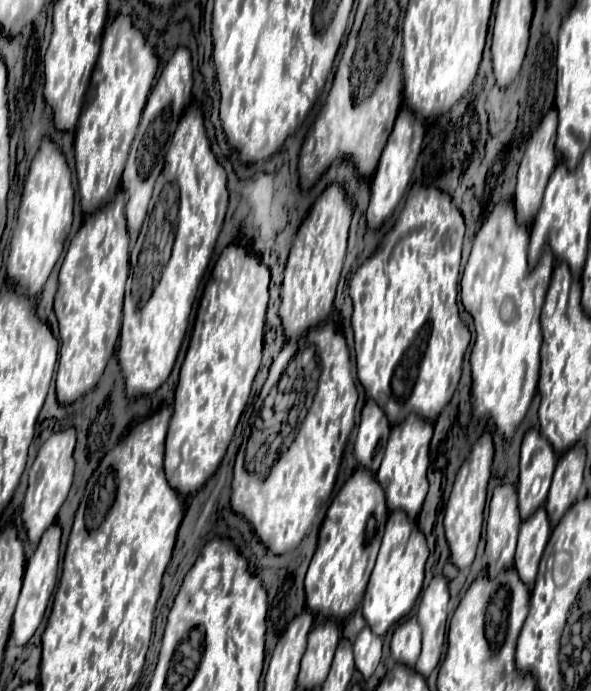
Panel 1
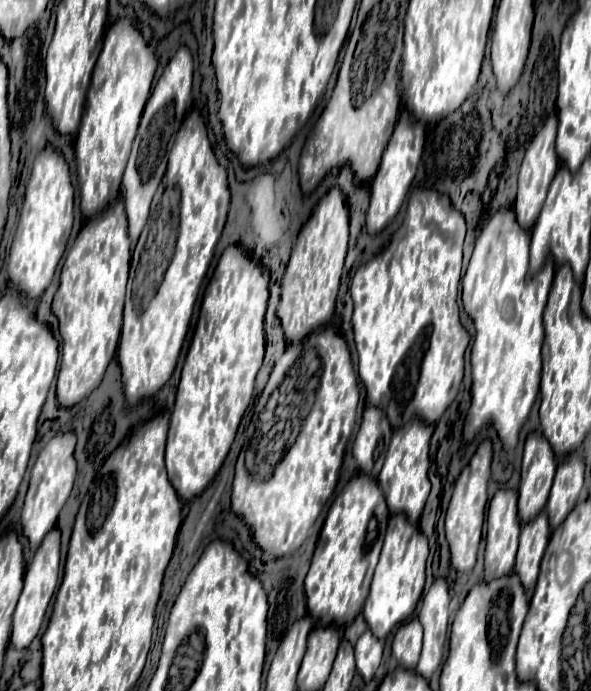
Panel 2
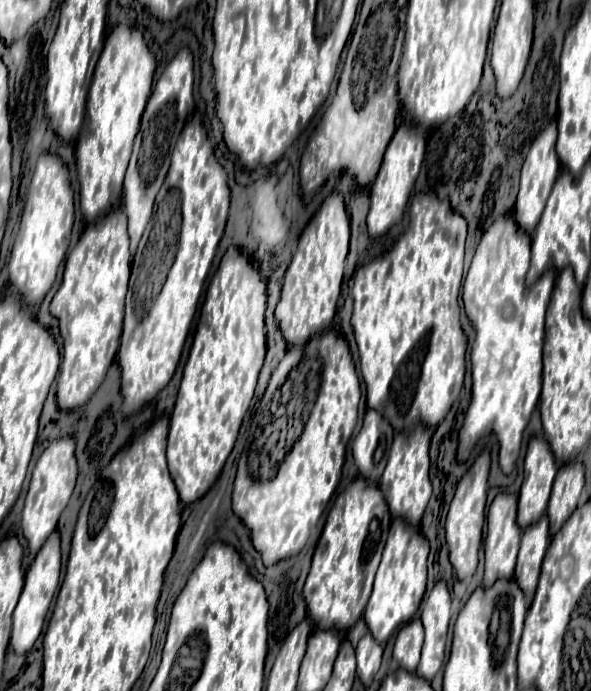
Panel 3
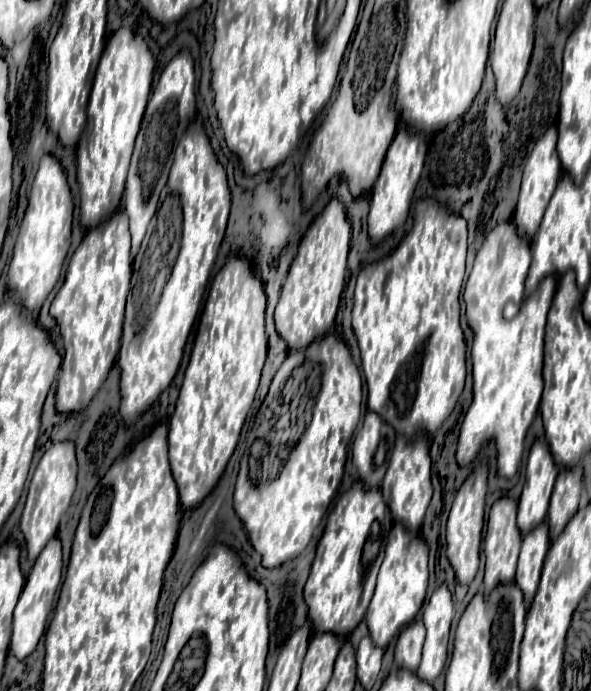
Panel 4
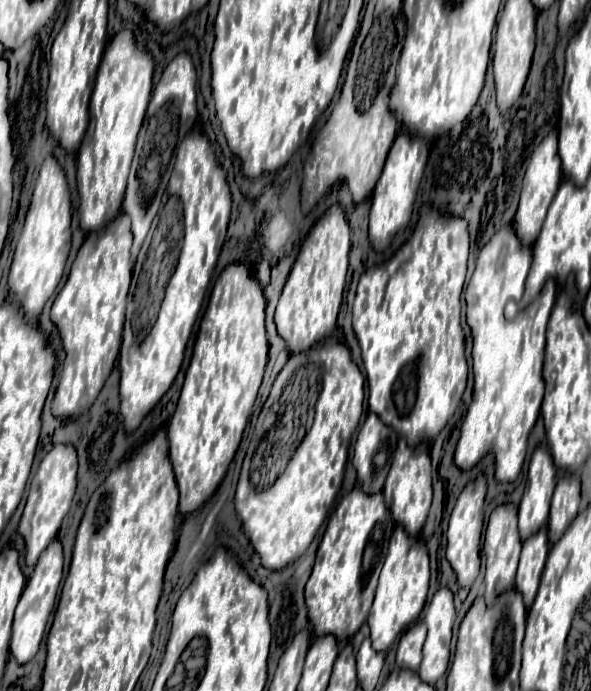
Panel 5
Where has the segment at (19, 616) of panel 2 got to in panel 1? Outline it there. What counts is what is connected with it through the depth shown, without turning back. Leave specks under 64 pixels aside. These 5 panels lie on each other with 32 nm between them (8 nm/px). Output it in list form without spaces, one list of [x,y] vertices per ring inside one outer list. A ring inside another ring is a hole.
[[[52,524],[46,530],[46,536],[42,536],[36,552],[30,556],[30,560],[26,562],[26,572],[24,572],[24,584],[22,584],[22,592],[16,605],[16,612],[13,614],[11,636],[16,640],[18,646],[24,646],[32,634],[36,632],[36,628],[40,626],[48,600],[54,592],[56,586],[56,572],[58,572],[58,552],[60,550],[60,526]]]

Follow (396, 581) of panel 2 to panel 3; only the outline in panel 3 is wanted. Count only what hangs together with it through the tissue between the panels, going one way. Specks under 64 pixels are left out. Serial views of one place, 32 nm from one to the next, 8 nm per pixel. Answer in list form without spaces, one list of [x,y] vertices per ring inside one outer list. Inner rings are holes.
[[[394,518],[374,578],[372,596],[364,610],[368,630],[380,644],[384,644],[392,636],[392,632],[402,624],[406,624],[418,610],[418,604],[426,590],[426,558],[428,558],[428,540],[422,536],[422,532],[418,528],[410,528],[406,520]]]

